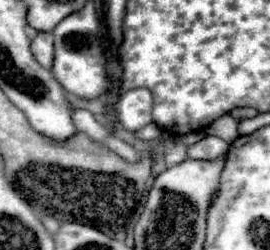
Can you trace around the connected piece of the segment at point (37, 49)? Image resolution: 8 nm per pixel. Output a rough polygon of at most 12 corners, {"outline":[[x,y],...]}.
{"outline":[[37,33],[31,39],[31,53],[51,69],[53,35]]}

